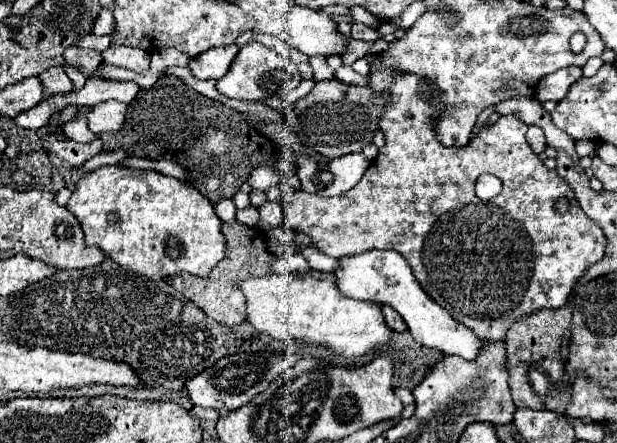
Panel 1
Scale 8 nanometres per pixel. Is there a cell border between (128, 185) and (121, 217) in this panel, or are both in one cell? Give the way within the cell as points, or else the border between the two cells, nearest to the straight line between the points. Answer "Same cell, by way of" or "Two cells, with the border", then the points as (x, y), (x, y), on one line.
Same cell, by way of (128, 195)

